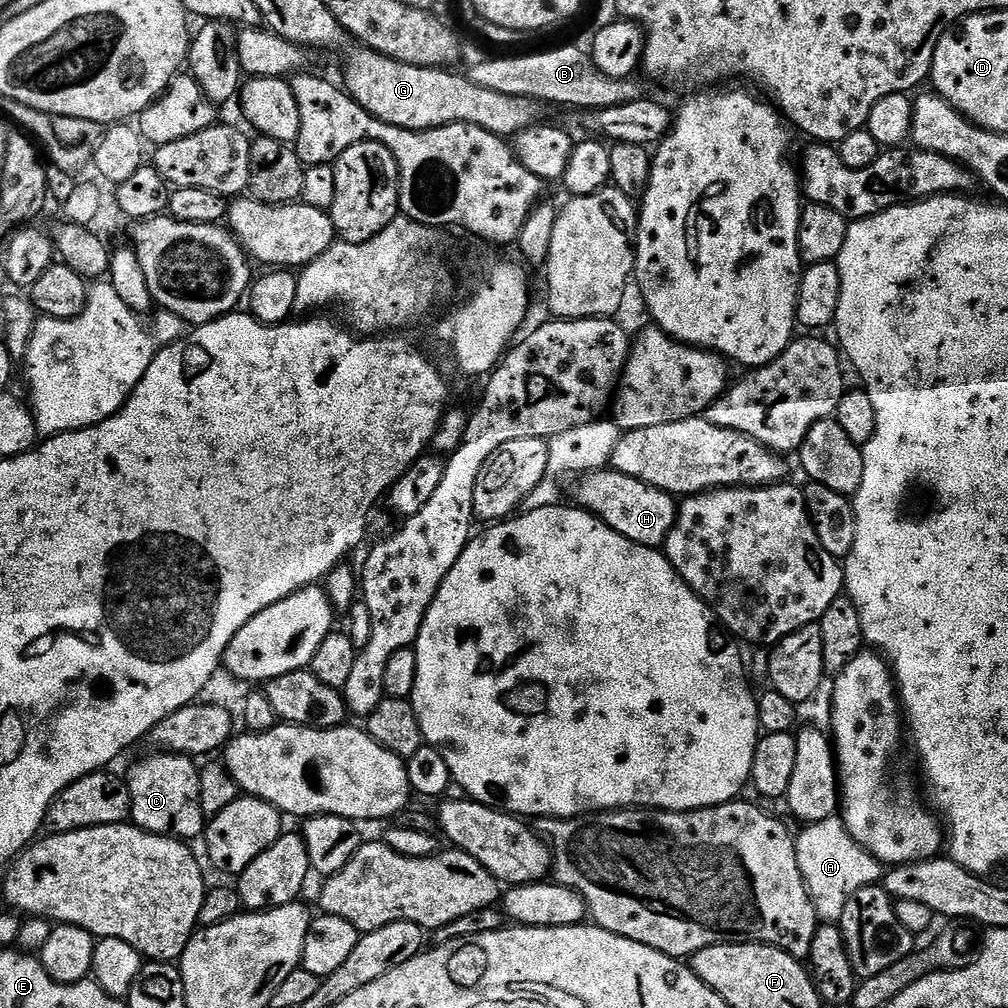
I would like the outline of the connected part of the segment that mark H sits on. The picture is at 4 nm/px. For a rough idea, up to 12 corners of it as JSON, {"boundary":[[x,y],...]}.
{"boundary":[[615,470],[587,472],[572,496],[607,528],[659,549],[677,501]]}

